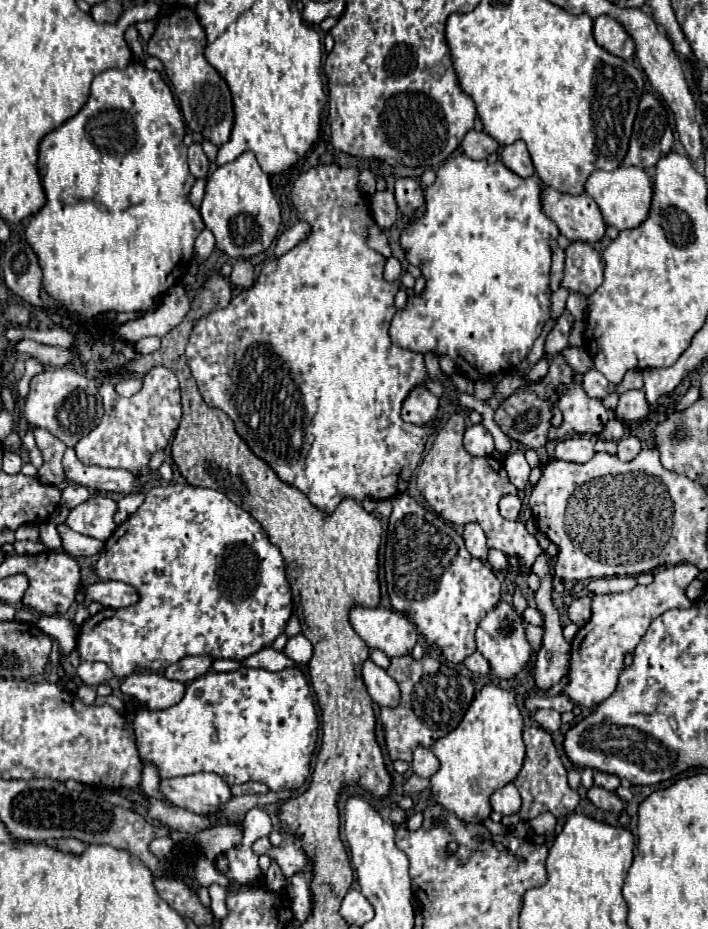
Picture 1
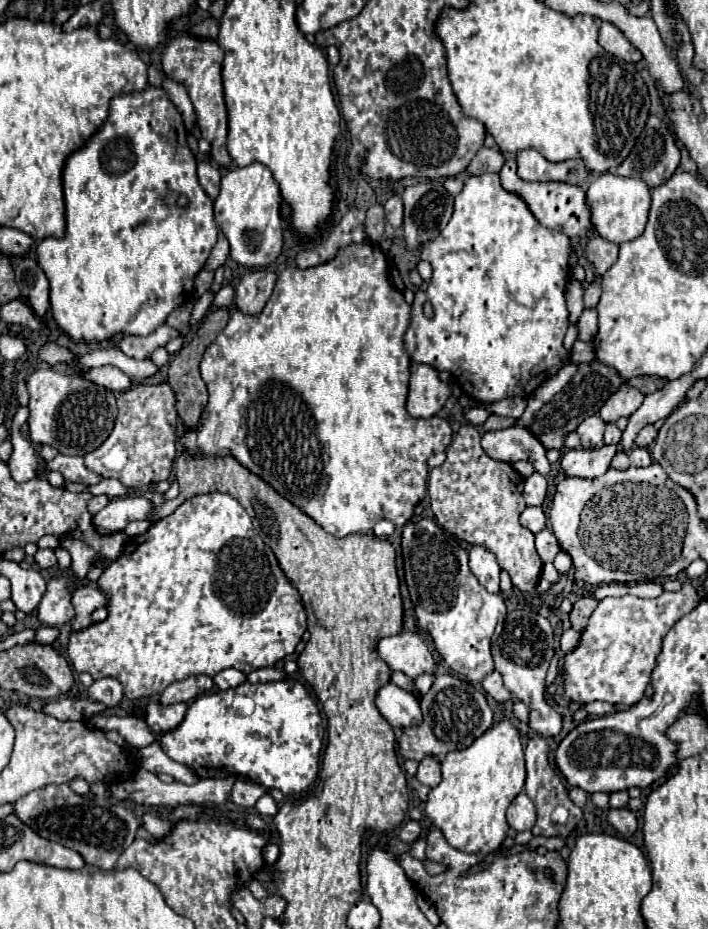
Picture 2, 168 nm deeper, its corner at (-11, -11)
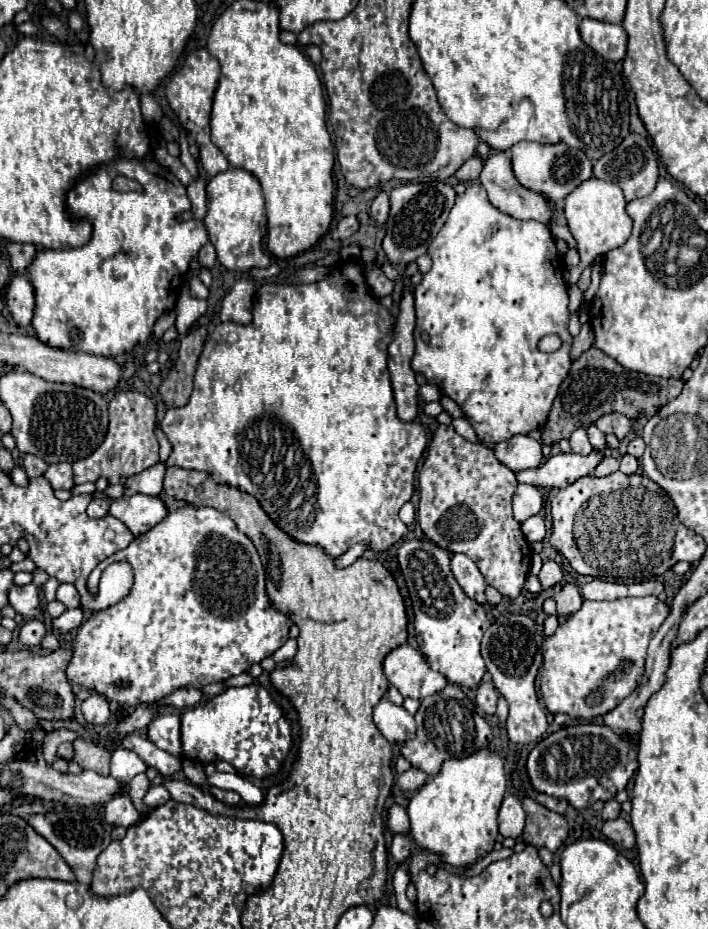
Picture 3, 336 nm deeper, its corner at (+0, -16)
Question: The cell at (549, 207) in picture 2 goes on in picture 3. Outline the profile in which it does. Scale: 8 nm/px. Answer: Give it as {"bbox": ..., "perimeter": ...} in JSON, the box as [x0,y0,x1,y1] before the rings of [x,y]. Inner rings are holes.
{"bbox":[480,152,552,224],"perimeter":[[[492,152],[490,154],[490,158],[484,162],[484,170],[480,174],[480,182],[486,188],[490,202],[498,210],[502,210],[502,212],[506,212],[510,216],[516,216],[518,220],[540,220],[544,224],[548,224],[552,220],[552,212],[546,206],[548,200],[544,196],[540,196],[538,192],[532,192],[532,190],[520,186],[520,182],[516,180],[516,176],[512,172],[512,166],[510,166],[508,152]]]}

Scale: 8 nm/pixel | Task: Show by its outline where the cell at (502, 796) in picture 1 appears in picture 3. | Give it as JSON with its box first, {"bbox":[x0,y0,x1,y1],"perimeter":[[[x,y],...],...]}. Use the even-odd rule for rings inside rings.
{"bbox":[498,794,526,838],"perimeter":[[[508,794],[500,806],[500,814],[498,814],[498,826],[500,826],[500,834],[504,838],[518,838],[524,830],[524,818],[526,812],[520,804],[520,800],[512,794]]]}

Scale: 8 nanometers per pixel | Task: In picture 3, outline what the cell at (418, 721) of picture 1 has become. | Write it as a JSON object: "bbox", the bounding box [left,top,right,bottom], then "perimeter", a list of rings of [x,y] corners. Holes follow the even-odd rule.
{"bbox":[402,684,492,776],"perimeter":[[[448,684],[444,690],[420,702],[420,708],[416,712],[416,724],[418,734],[414,740],[402,744],[402,756],[408,758],[414,768],[424,770],[428,776],[436,776],[444,760],[466,758],[492,742],[492,728],[476,712],[472,700],[454,684]]]}

